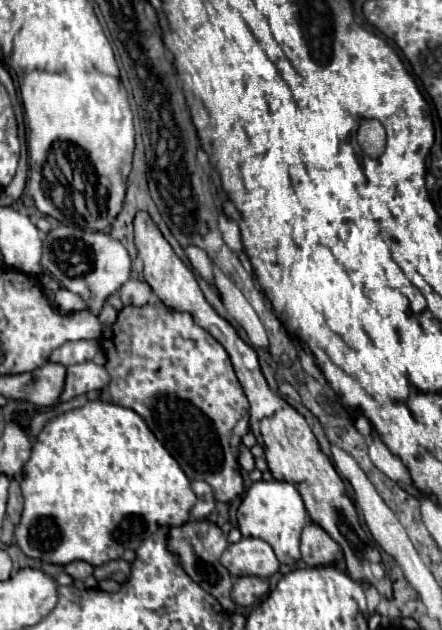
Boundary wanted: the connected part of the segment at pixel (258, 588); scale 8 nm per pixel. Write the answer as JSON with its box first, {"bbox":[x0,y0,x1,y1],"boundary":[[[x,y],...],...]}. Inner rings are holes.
{"bbox":[232,576,268,606],"boundary":[[[240,576],[234,580],[232,600],[236,606],[254,606],[266,596],[266,592],[268,582],[260,580],[258,576]]]}

